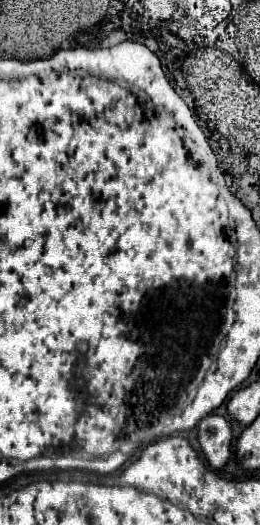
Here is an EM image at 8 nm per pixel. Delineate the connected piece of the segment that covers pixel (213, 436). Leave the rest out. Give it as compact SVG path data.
M208 415L198 425L198 443L208 465L218 471L230 459L232 429L228 419L220 415Z

